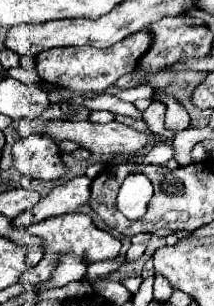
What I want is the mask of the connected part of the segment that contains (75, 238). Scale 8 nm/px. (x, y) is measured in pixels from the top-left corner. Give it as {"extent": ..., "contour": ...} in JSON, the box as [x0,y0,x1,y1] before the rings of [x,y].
{"extent":[21,213,121,285],"contour":[[[69,213],[63,217],[53,217],[51,221],[43,221],[43,225],[31,225],[29,231],[43,239],[43,259],[39,261],[39,265],[35,265],[27,273],[23,273],[21,283],[25,283],[25,285],[37,285],[41,281],[47,281],[51,277],[51,273],[55,271],[55,267],[59,265],[59,259],[63,255],[81,257],[87,265],[91,265],[95,261],[115,259],[121,249],[121,241],[117,237],[113,237],[111,233],[95,227],[91,217],[85,213]]]}

